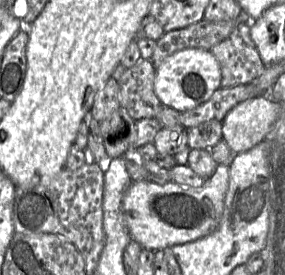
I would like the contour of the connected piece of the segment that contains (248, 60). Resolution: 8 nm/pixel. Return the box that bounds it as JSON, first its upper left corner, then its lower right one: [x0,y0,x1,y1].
[210,21,265,87]

